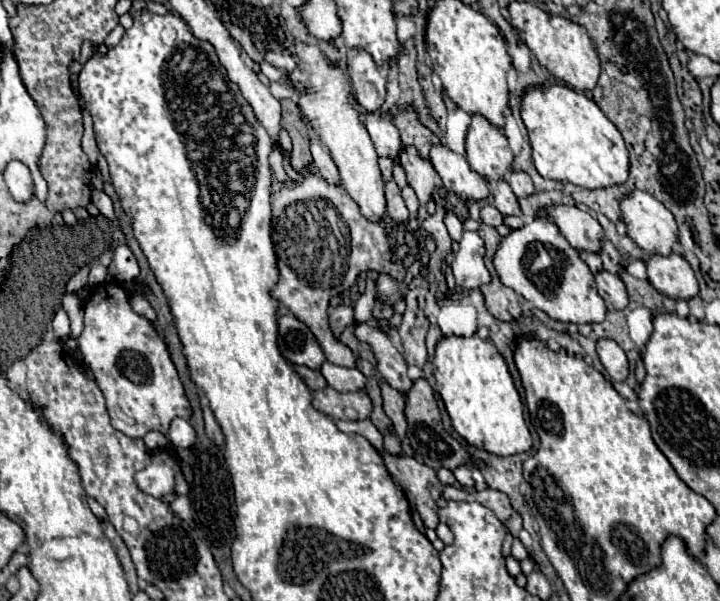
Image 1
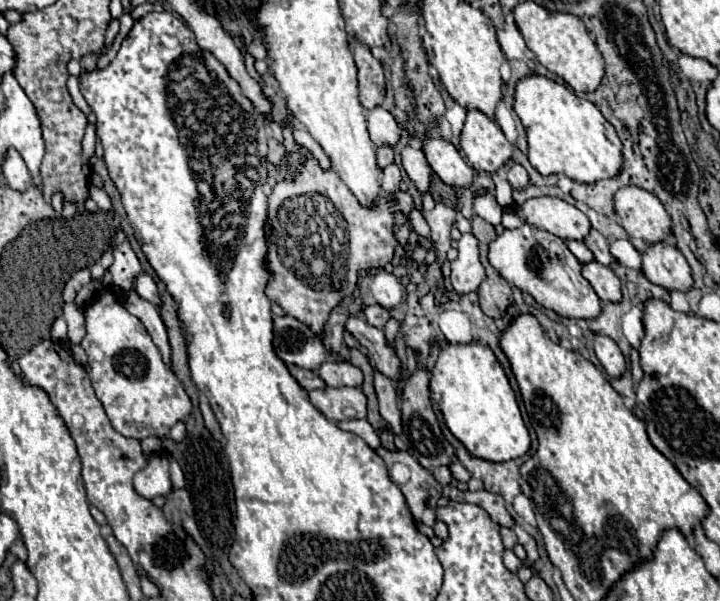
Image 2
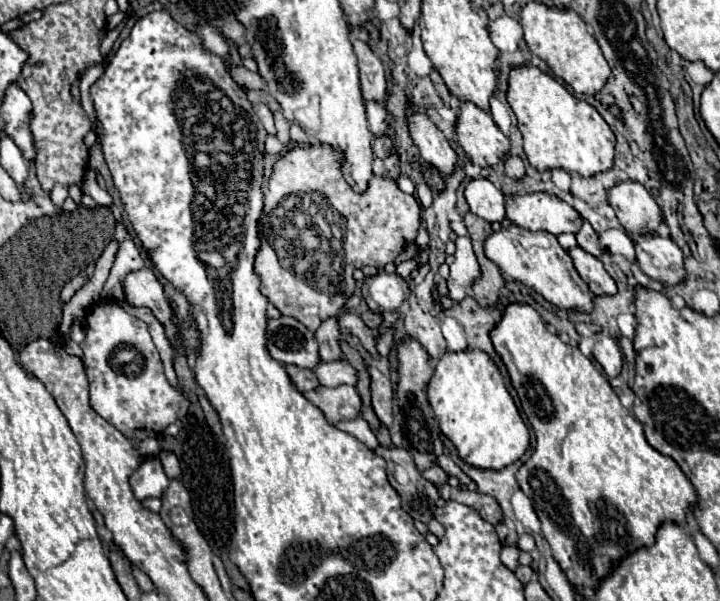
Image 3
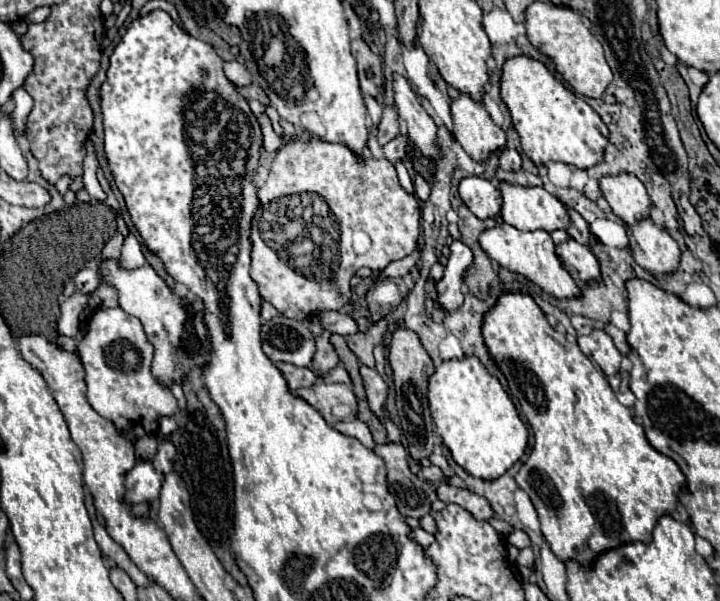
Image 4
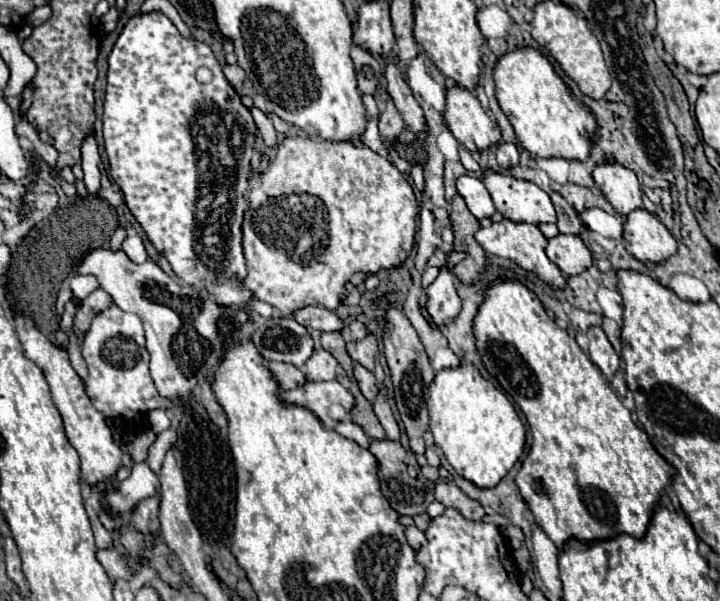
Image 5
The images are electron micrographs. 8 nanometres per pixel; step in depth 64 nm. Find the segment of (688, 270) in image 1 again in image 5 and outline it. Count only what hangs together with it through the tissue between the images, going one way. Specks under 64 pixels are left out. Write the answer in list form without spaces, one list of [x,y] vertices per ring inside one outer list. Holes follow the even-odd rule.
[[[634,210],[624,222],[624,246],[644,264],[658,264],[676,254],[676,240],[650,212]]]

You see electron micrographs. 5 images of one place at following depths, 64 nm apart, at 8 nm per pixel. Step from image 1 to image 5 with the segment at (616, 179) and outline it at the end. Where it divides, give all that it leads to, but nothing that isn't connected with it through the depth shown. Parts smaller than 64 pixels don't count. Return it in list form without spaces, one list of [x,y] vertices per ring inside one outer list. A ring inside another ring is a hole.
[[[518,48],[504,54],[494,68],[496,98],[508,116],[518,142],[532,158],[564,158],[584,162],[596,144],[596,116],[572,94],[552,64],[534,48]]]

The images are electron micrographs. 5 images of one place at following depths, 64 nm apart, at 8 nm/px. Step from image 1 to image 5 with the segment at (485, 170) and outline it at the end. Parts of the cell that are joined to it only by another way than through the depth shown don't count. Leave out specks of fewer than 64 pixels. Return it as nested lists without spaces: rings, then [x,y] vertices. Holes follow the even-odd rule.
[[[452,86],[448,90],[444,118],[446,118],[448,130],[460,142],[460,146],[464,146],[466,150],[472,150],[472,154],[480,154],[480,152],[474,152],[474,150],[488,150],[490,146],[494,146],[494,144],[498,144],[502,140],[498,124],[488,118],[486,110],[480,106],[478,98],[472,92],[468,92],[466,88],[462,88],[462,86]]]

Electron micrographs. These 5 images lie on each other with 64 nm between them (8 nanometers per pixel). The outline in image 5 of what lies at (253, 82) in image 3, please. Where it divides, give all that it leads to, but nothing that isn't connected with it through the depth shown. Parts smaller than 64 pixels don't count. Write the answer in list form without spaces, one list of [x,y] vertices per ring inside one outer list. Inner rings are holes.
[[[232,64],[232,66],[224,66],[224,76],[226,76],[226,80],[234,86],[234,88],[238,88],[238,86],[242,86],[242,82],[246,80],[246,74],[244,74],[244,70],[238,66],[238,64]]]

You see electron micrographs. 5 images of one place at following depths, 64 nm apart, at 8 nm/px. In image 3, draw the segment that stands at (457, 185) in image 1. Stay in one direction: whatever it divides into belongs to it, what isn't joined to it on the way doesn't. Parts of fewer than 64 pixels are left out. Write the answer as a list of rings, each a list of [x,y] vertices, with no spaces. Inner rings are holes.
[[[410,112],[408,114],[410,136],[416,142],[420,156],[432,164],[442,176],[454,174],[458,168],[458,156],[444,134],[434,126],[434,122],[424,112]]]

